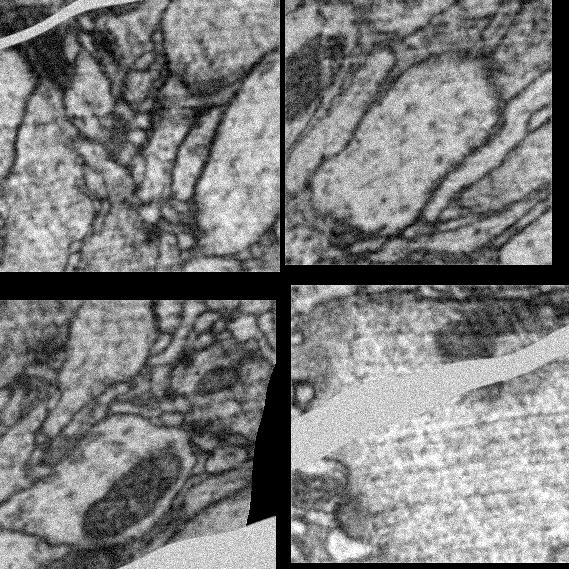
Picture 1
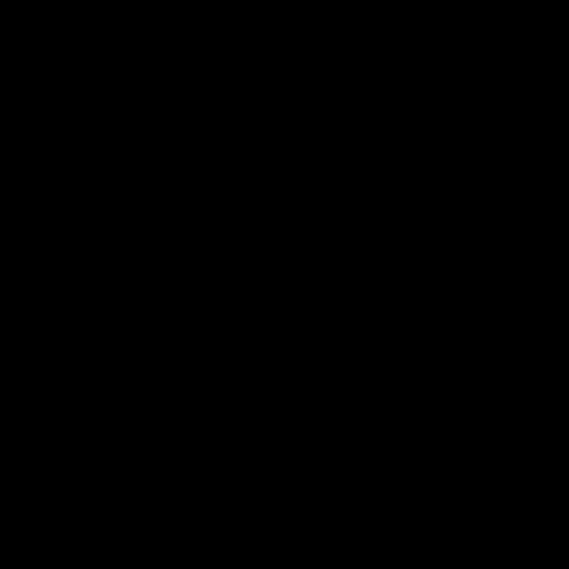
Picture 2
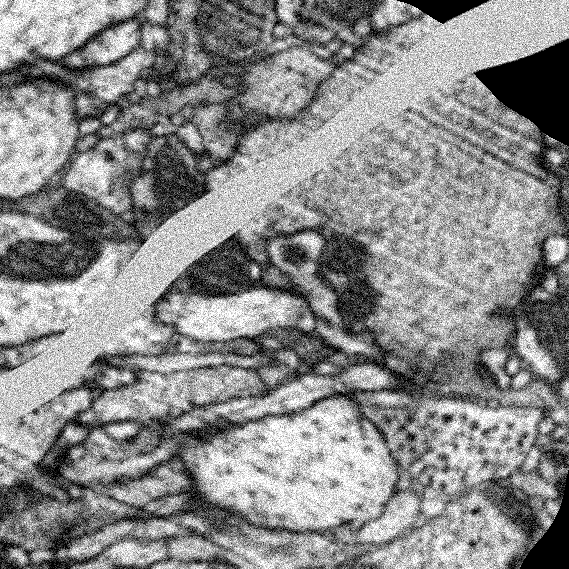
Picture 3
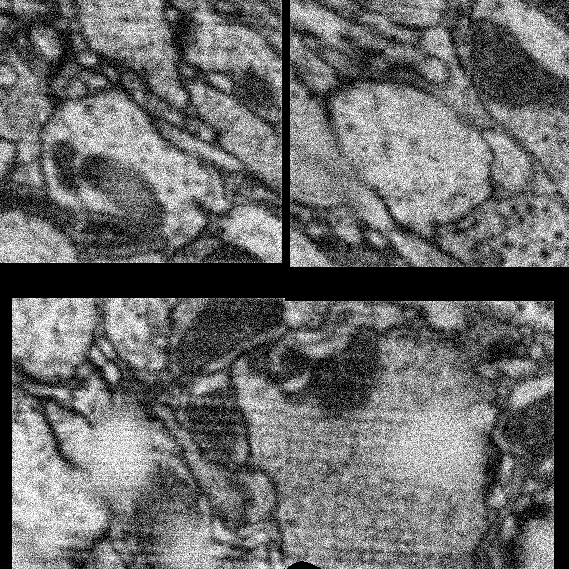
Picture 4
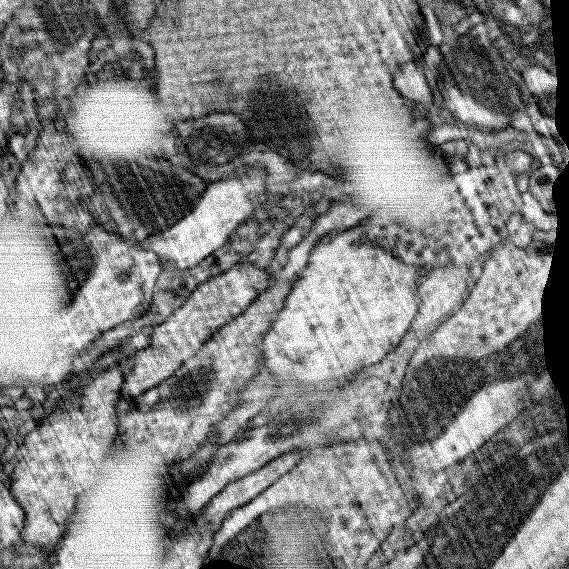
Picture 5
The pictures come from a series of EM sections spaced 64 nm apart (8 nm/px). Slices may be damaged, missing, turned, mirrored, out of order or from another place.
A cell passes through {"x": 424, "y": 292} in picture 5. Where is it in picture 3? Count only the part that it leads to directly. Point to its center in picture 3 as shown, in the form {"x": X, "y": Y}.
{"x": 403, "y": 508}

